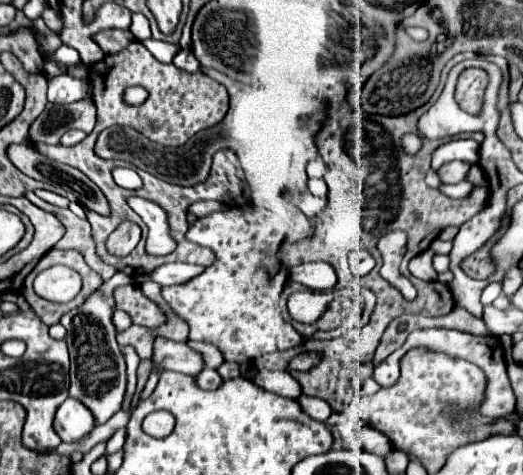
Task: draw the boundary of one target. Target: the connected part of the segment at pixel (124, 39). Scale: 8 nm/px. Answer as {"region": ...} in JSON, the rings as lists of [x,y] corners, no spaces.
{"region":[[[105,29],[99,31],[97,35],[93,35],[95,43],[105,51],[105,53],[117,53],[123,47],[127,47],[135,37],[131,31],[123,31],[123,29]]]}

